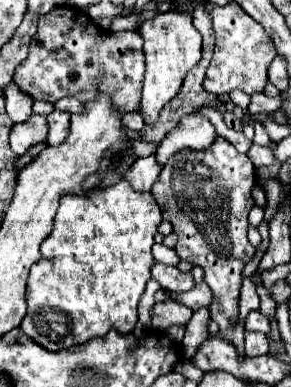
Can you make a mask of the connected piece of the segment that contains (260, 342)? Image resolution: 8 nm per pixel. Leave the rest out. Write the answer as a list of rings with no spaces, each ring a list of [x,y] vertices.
[[[246,332],[246,354],[248,356],[260,356],[266,354],[270,346],[270,340],[266,334],[260,332]]]

